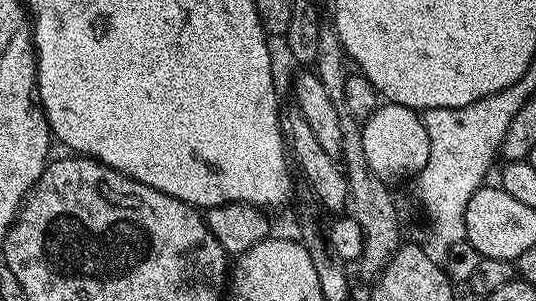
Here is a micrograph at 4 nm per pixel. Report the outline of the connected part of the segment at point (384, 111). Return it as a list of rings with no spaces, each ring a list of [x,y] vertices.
[[[393,103],[382,104],[369,120],[362,124],[363,148],[371,171],[388,186],[396,181],[418,176],[429,161],[429,133],[422,116],[413,109]]]

